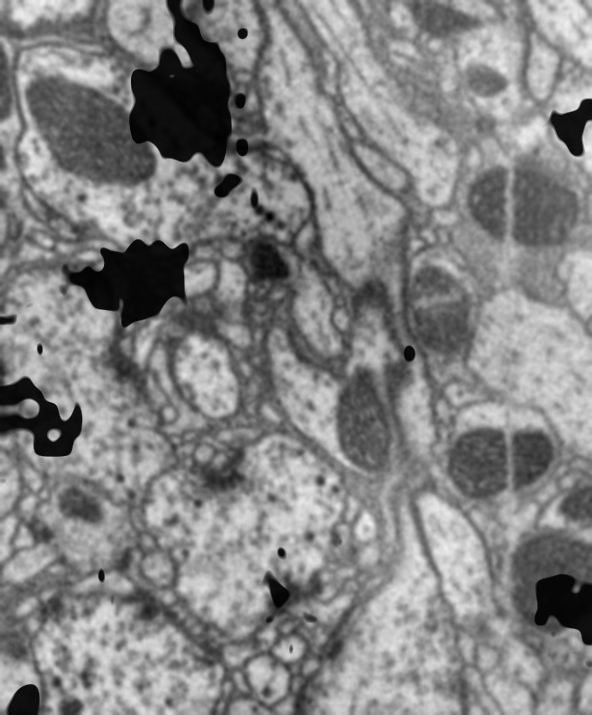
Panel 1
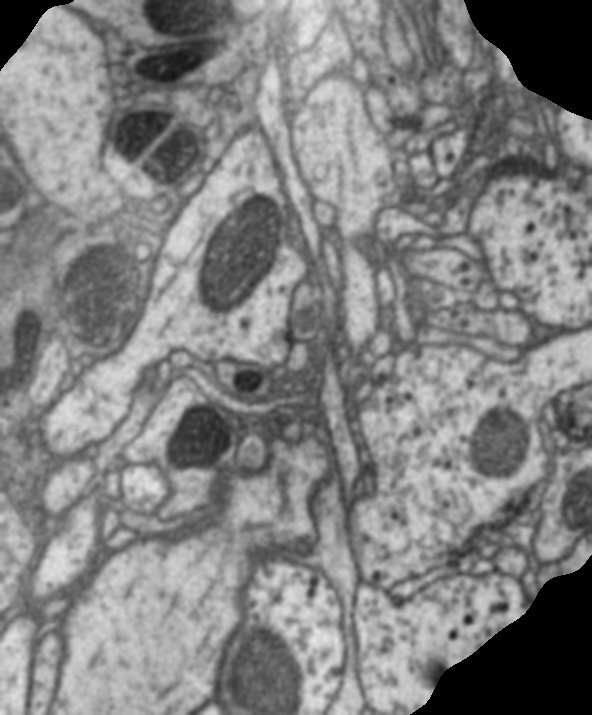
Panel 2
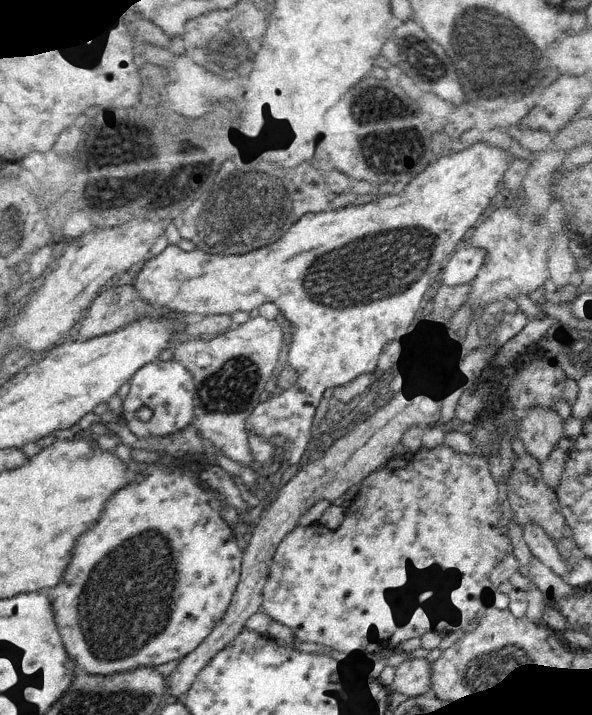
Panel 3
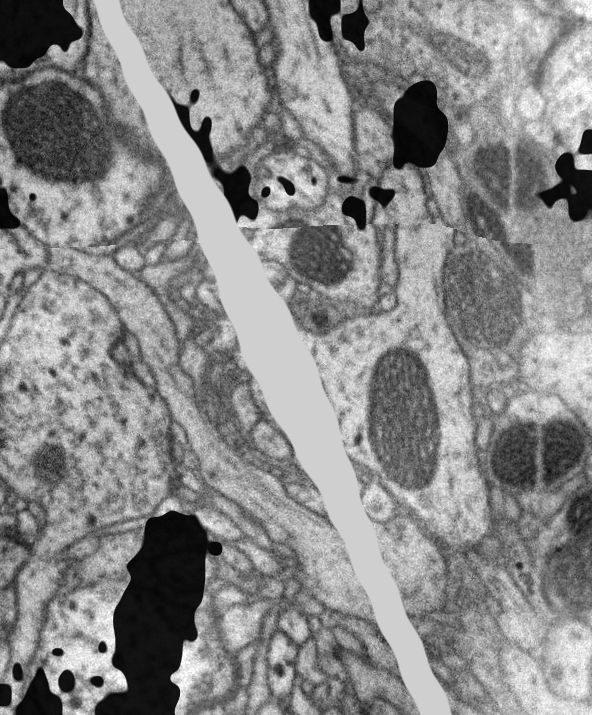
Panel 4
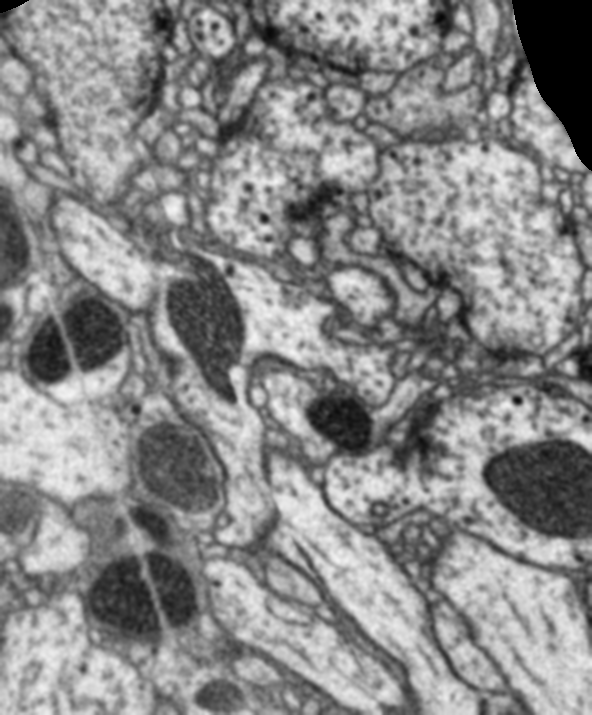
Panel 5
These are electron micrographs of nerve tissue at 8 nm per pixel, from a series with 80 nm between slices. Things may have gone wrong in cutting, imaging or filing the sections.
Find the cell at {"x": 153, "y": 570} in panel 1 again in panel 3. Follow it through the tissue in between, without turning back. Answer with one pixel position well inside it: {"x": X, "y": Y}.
{"x": 540, "y": 430}

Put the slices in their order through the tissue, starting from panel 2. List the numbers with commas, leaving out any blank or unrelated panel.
2, 4, 3, 5, 1

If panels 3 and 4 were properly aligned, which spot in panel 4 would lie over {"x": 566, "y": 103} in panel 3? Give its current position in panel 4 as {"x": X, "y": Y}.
{"x": 528, "y": 638}

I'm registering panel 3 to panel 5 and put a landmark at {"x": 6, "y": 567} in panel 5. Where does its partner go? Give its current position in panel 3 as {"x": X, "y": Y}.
{"x": 175, "y": 29}

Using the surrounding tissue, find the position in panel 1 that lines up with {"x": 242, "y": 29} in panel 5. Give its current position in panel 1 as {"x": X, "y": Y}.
{"x": 239, "y": 669}

